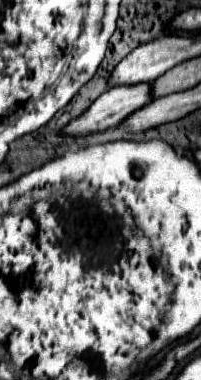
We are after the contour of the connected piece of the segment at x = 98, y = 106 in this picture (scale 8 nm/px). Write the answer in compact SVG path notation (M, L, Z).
M151 83L115 85L107 89L79 119L65 127L65 133L93 133L123 123L131 113L151 101Z

